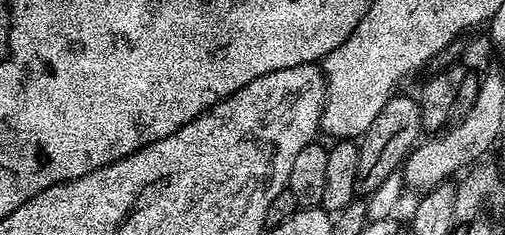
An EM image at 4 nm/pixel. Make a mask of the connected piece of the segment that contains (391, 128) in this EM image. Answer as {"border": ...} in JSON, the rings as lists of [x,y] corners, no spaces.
{"border":[[[398,92],[383,104],[383,112],[375,116],[371,128],[367,128],[359,145],[359,172],[357,173],[357,193],[368,196],[379,188],[387,176],[397,172],[405,159],[418,145],[422,137],[421,104],[416,97],[408,98],[404,92]]]}

